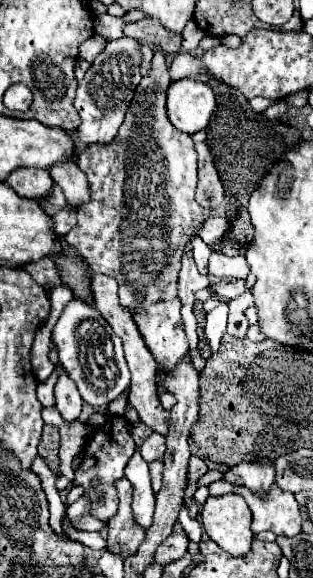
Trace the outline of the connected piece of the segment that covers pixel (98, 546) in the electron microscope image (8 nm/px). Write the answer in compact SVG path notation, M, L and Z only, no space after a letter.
M65 524L65 529L69 537L81 541L85 547L89 547L91 551L101 551L105 547L105 539L99 533L85 533L85 531L77 531L69 524Z

